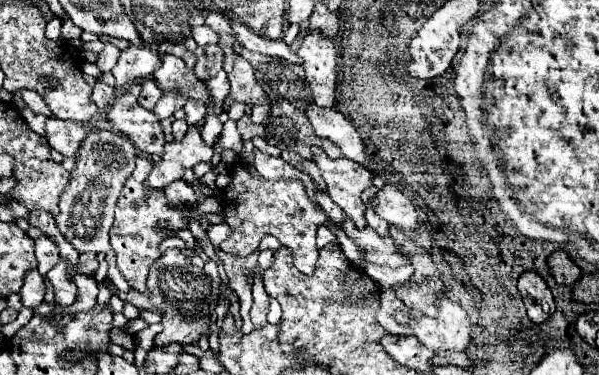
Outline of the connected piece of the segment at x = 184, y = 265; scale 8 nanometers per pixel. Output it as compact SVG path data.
M167 249L167 253L151 265L145 293L139 293L139 291L123 293L109 283L103 283L103 287L107 287L121 301L129 301L139 309L161 309L163 311L161 325L165 329L163 333L157 335L157 347L163 347L167 343L197 343L201 335L201 327L211 325L209 321L209 295L211 295L209 277L205 275L203 269L191 265L191 259L185 257L179 249Z

